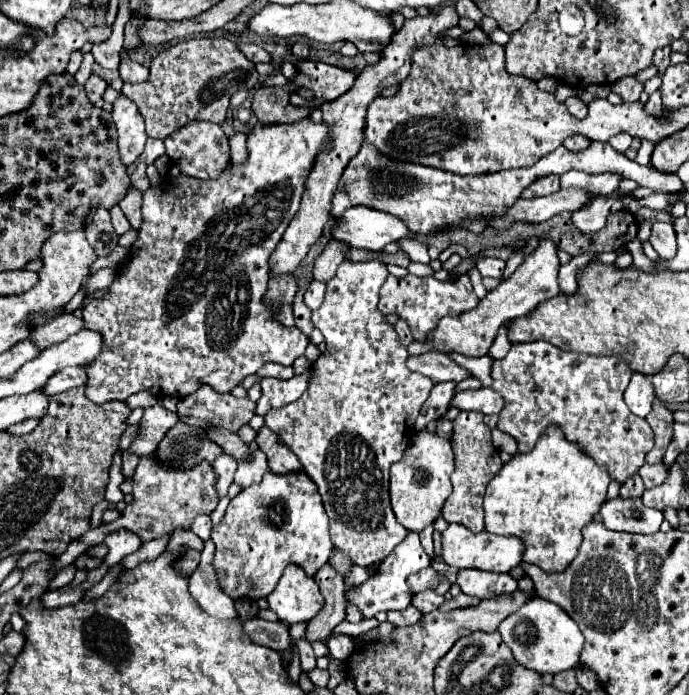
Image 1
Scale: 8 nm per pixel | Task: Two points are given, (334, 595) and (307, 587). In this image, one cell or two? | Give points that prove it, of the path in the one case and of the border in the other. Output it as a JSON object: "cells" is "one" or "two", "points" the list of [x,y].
{"cells":"two","points":[[309,621],[312,621],[324,606],[324,598],[315,577]]}

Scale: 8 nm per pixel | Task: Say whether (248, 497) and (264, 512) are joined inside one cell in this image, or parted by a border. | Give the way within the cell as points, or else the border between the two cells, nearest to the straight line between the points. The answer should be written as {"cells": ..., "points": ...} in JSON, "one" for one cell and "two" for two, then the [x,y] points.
{"cells":"one","points":[[258,511]]}

